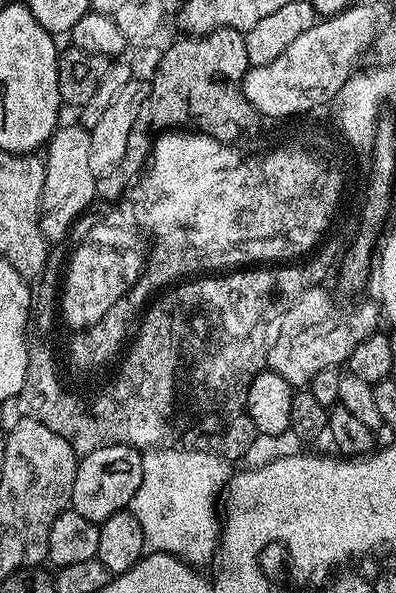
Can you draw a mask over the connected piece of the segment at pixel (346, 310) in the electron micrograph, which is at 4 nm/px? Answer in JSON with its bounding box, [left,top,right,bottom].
[266,286,380,386]

